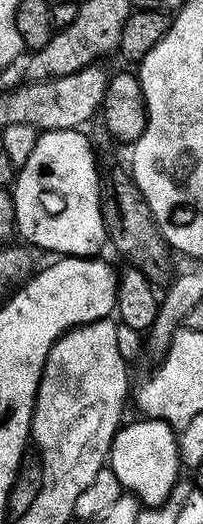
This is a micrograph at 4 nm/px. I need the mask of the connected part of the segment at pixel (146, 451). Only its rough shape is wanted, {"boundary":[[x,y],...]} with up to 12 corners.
{"boundary":[[128,420],[109,468],[144,506],[181,479],[179,439],[164,421]]}

